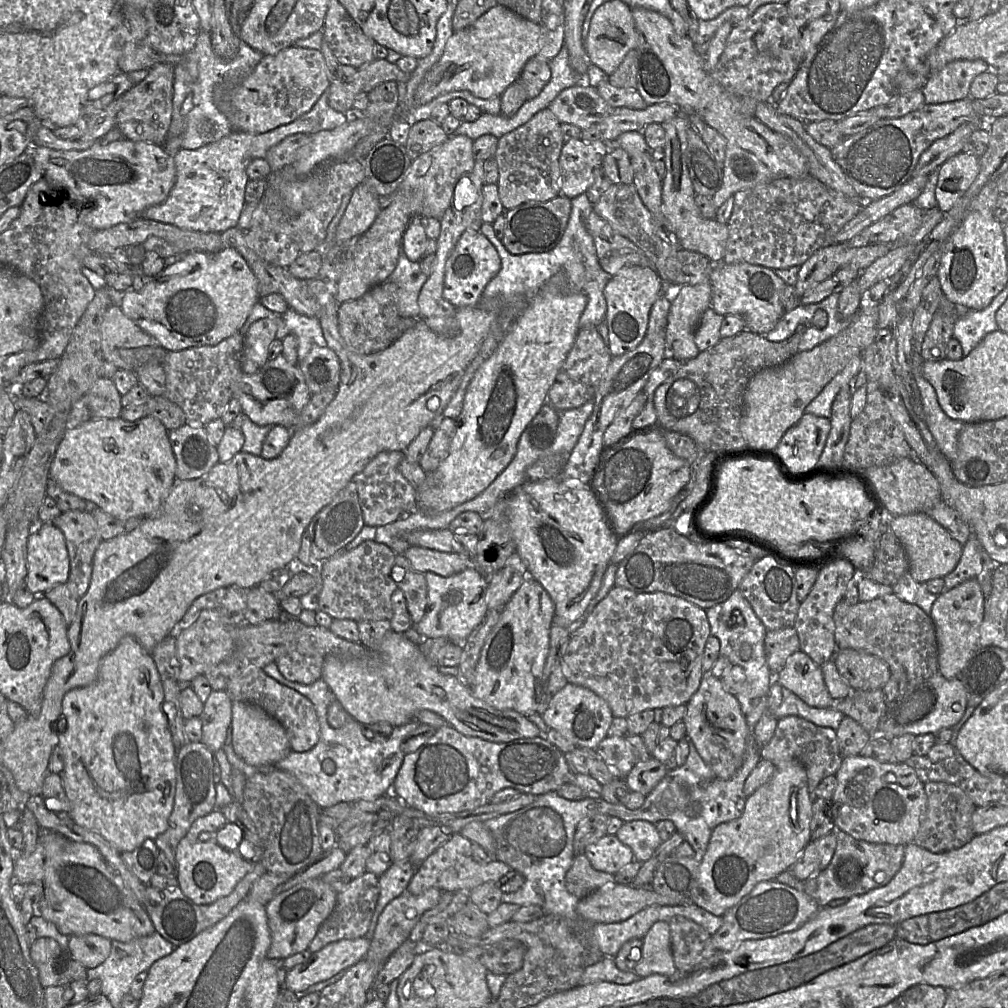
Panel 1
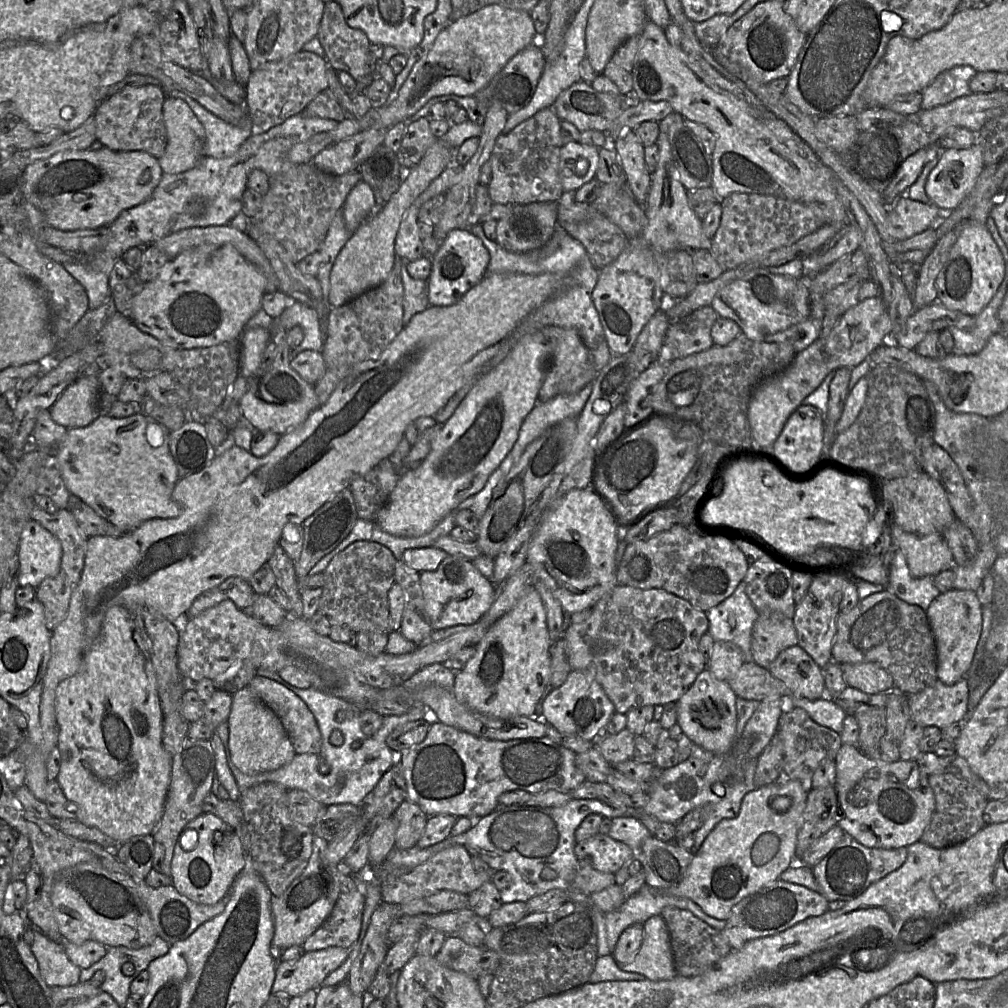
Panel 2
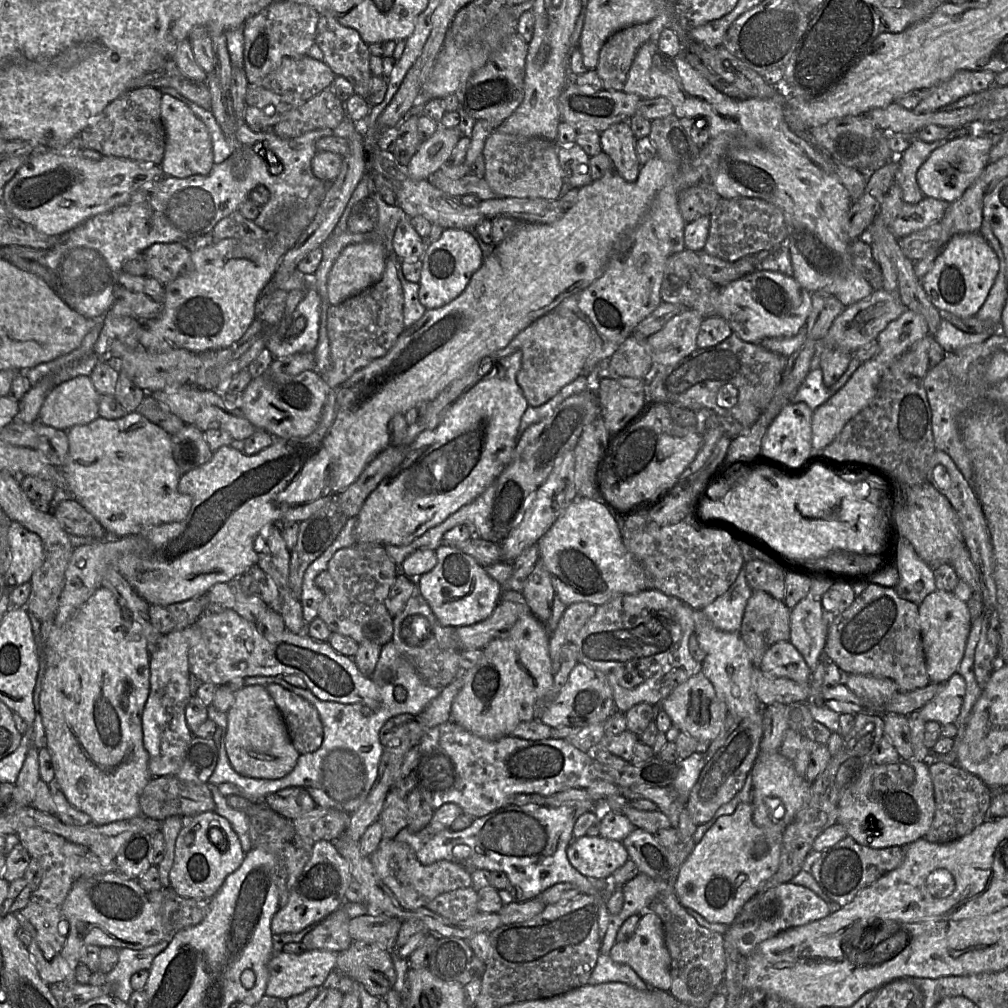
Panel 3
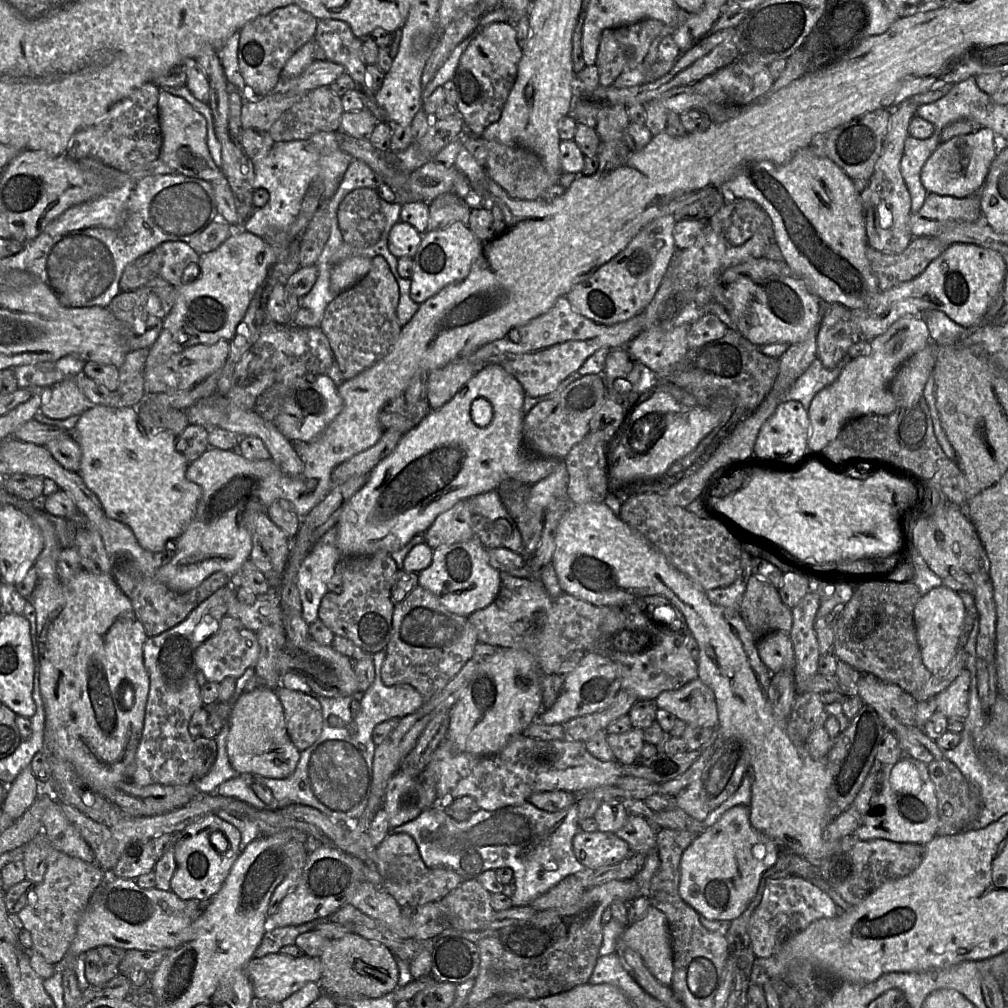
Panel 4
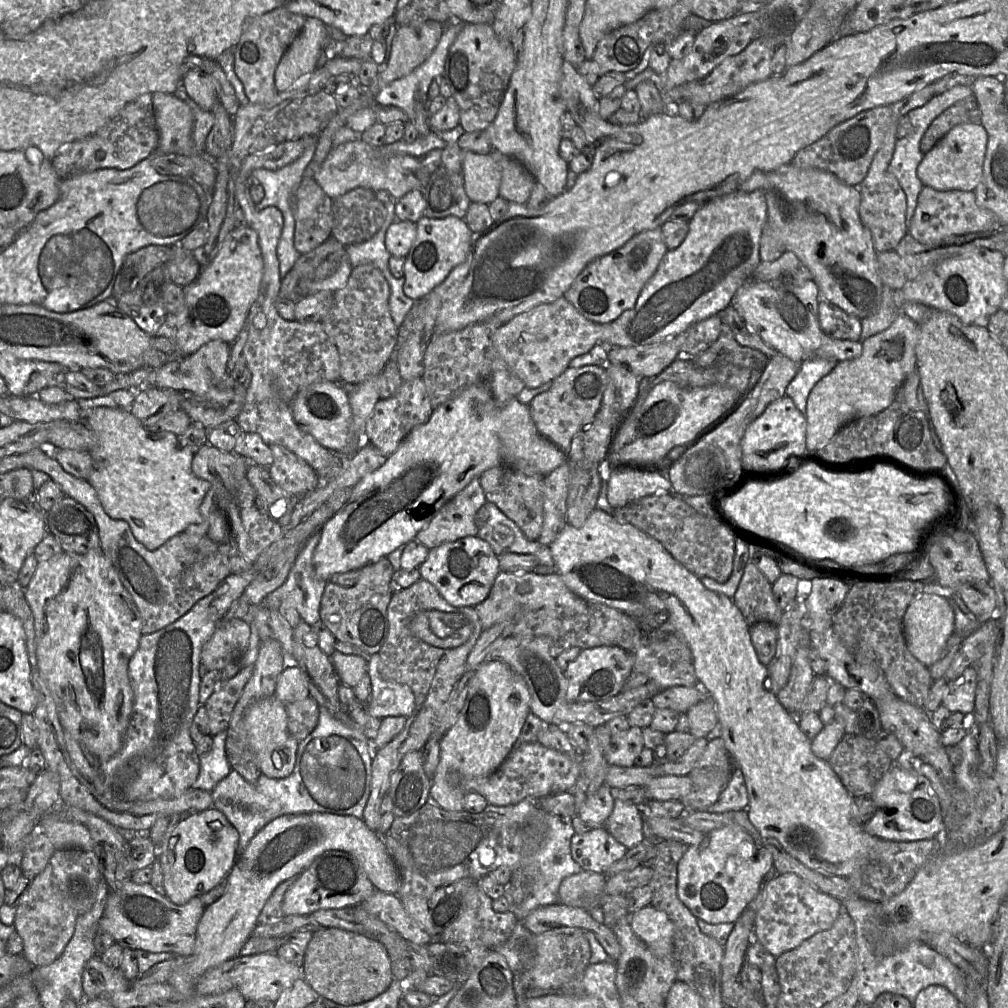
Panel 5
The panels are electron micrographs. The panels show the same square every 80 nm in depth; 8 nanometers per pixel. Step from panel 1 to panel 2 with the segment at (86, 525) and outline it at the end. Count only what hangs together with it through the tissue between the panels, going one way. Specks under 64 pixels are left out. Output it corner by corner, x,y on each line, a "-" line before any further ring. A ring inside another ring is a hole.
32,498
28,499
28,508
30,520
38,522
55,535
62,546
62,558
58,574
46,578
35,589
35,599
44,607
46,626
52,630
67,616
71,595
81,578
89,537
81,530
74,515
68,509
59,509
55,513
49,514
39,509

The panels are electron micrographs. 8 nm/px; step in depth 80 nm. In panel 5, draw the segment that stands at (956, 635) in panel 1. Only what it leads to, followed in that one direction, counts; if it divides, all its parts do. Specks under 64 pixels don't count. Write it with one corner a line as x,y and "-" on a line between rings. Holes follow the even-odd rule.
924,593
911,602
903,618
903,633
910,652
927,667
936,663
944,654
947,641
954,632
953,604
946,596

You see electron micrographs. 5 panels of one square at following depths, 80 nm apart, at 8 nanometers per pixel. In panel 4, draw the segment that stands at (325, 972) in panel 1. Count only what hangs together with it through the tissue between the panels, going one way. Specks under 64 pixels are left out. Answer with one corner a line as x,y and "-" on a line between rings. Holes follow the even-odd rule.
272,953
251,959
246,967
246,972
252,983
254,997
280,1003
306,983
317,983
322,975
322,966
319,957
308,955
291,957
280,953

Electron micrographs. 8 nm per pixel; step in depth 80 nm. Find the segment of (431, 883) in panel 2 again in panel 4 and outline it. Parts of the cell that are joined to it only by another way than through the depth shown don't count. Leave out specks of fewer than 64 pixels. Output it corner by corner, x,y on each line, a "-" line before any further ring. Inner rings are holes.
390,832
374,849
374,862
382,878
383,888
395,898
400,907
421,906
441,900
464,882
464,879
451,869
427,867
415,841
407,834

